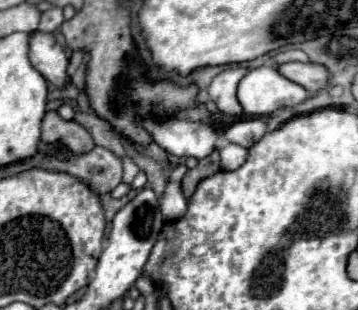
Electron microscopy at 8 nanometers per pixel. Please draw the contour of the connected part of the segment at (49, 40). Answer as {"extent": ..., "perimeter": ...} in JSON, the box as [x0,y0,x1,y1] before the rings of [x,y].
{"extent":[30,32,72,88],"perimeter":[[[34,32],[30,38],[30,62],[32,66],[56,88],[66,88],[72,84],[68,74],[68,62],[64,48],[56,42],[54,34]]]}

